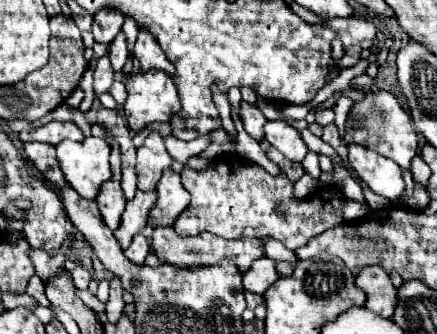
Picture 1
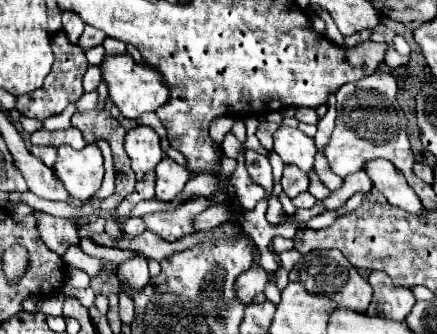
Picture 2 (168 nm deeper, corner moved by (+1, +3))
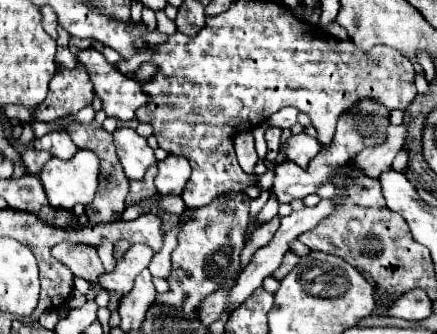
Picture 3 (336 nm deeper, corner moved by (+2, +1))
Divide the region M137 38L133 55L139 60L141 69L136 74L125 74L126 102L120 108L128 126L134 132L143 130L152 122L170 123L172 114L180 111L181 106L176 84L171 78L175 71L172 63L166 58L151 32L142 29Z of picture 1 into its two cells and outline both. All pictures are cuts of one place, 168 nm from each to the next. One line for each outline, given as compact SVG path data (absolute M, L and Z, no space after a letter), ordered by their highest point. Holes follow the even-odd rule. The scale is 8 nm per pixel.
M142 29L137 38L133 55L139 60L141 70L148 71L154 68L164 71L168 75L174 73L175 68L166 58L160 45L156 43L156 39L151 32Z
M154 68L148 71L140 69L136 74L125 75L126 82L124 82L124 86L127 95L126 102L120 110L128 126L134 132L139 132L152 122L170 123L172 114L180 111L181 106L176 84L174 84L171 75Z

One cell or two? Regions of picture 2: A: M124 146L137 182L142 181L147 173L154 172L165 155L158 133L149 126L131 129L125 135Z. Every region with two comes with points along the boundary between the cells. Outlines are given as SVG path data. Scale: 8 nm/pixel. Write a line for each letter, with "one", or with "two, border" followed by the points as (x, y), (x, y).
A: one

